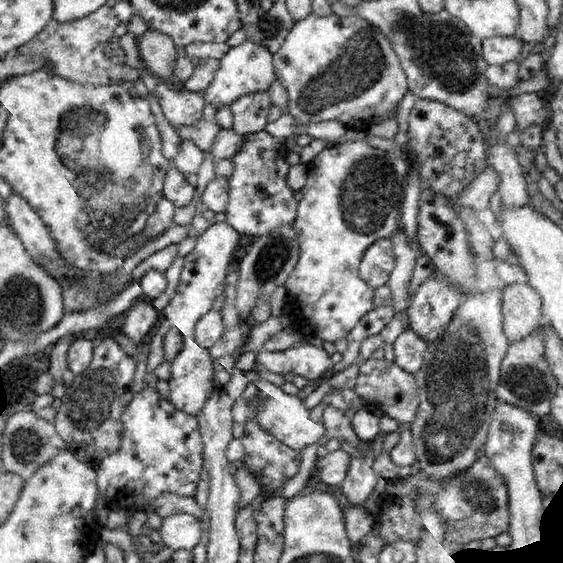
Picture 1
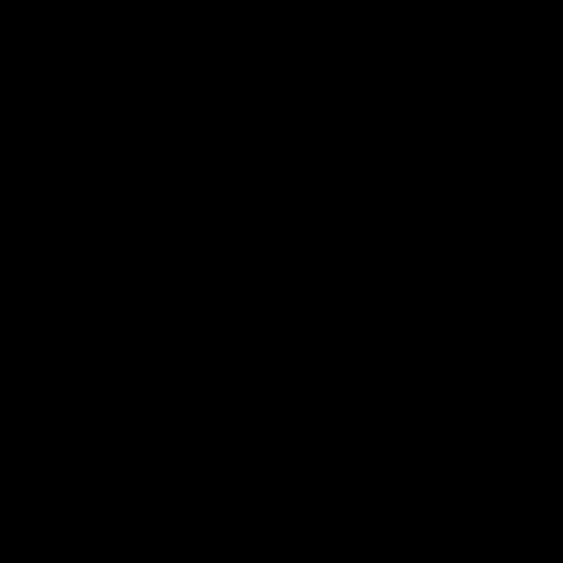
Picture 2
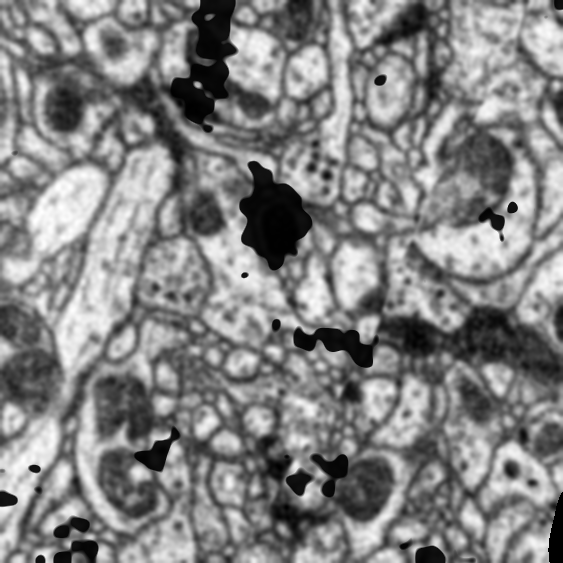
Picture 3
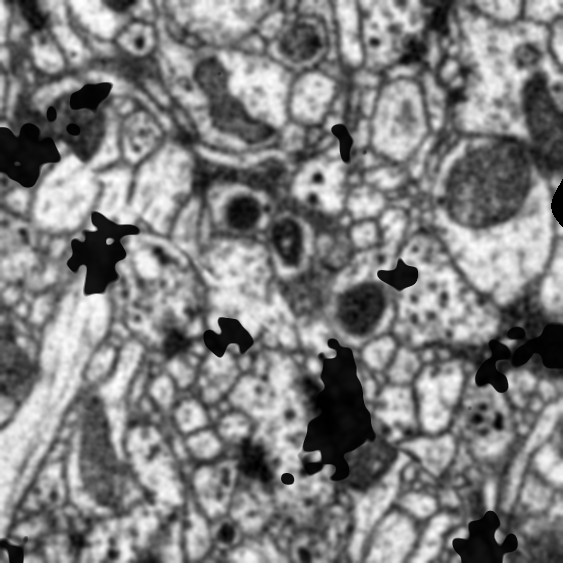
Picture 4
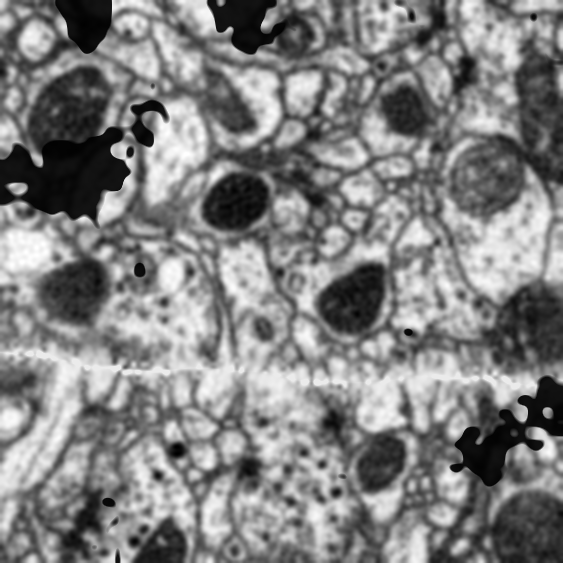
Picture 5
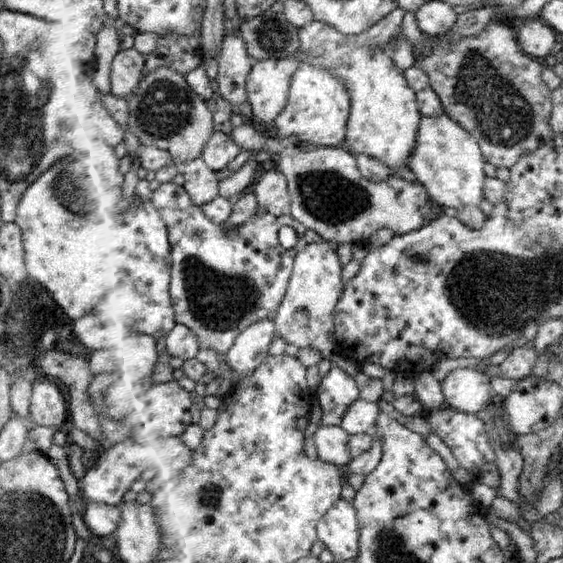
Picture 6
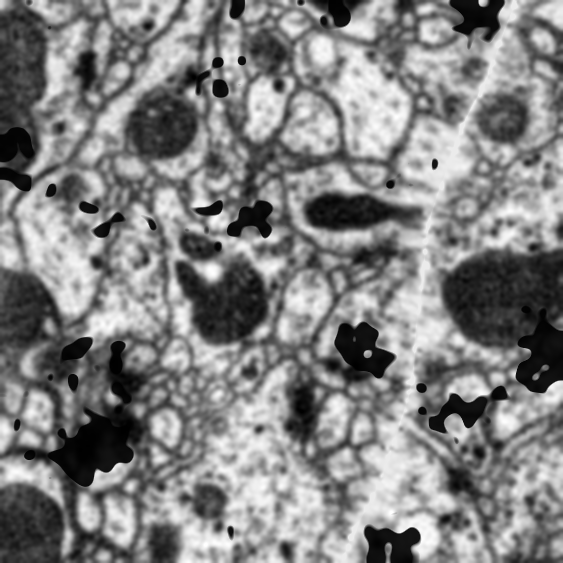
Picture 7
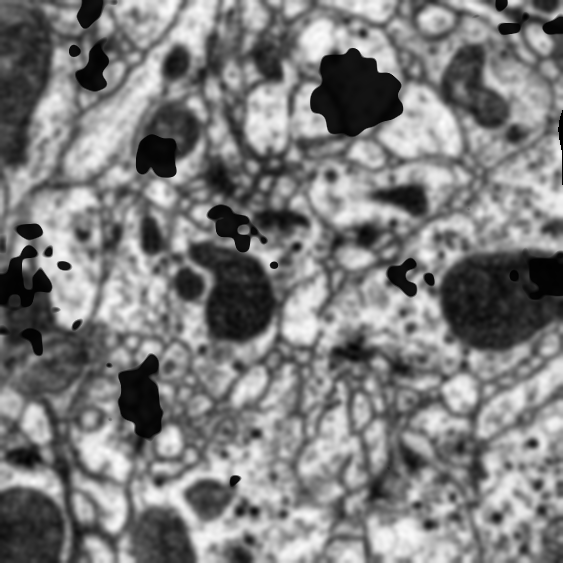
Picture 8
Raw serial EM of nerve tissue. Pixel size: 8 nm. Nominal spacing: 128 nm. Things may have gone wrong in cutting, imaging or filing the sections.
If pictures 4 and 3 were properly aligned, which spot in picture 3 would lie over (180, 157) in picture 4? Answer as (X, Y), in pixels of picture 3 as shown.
(173, 135)

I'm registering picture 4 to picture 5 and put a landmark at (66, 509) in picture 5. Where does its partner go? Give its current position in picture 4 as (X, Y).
(61, 498)

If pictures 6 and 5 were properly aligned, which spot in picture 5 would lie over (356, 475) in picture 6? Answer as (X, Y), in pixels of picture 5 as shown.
(197, 481)

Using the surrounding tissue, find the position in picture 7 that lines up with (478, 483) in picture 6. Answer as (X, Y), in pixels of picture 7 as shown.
(482, 483)

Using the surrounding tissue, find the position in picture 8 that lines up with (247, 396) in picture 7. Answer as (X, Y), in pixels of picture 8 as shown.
(251, 401)

